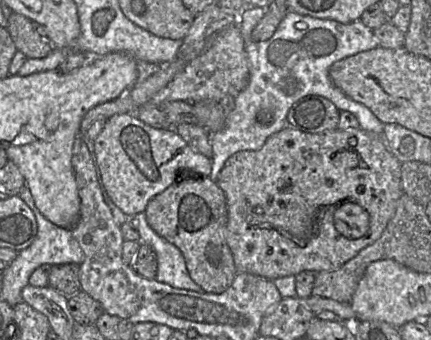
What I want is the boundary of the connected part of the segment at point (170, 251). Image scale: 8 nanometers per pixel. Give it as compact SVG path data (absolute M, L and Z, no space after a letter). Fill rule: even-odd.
M97 163L98 183L105 197L106 204L112 212L113 219L118 226L121 226L128 220L132 220L137 226L140 241L143 244L149 245L156 253L158 268L155 280L165 283L173 288L185 289L199 293L205 293L189 276L185 259L180 250L158 236L148 225L144 213L137 214L133 217L125 215L106 195L100 169Z

